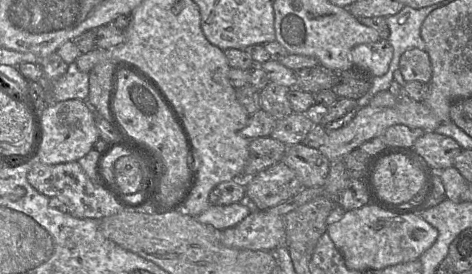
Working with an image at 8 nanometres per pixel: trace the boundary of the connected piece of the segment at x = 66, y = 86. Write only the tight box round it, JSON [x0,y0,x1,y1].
[39,62,89,103]

